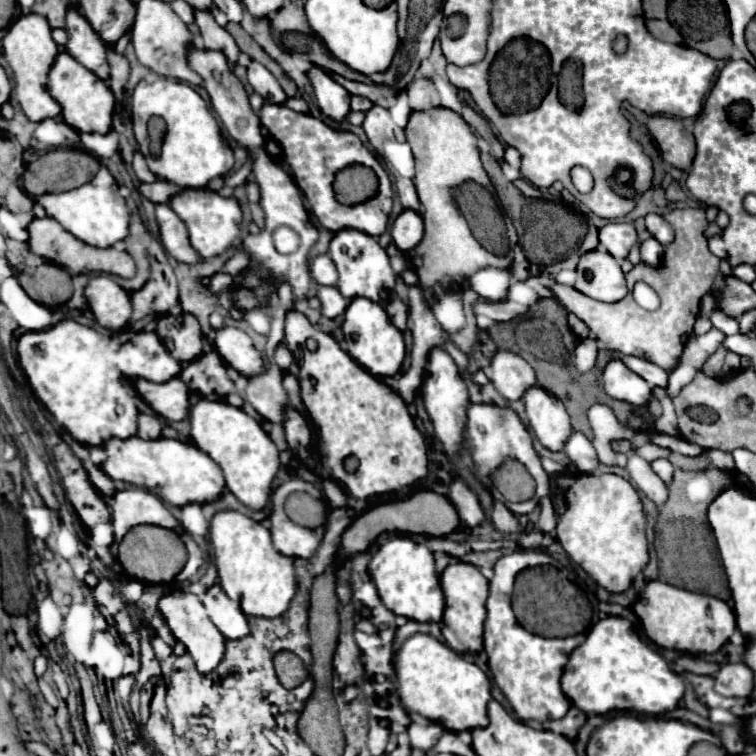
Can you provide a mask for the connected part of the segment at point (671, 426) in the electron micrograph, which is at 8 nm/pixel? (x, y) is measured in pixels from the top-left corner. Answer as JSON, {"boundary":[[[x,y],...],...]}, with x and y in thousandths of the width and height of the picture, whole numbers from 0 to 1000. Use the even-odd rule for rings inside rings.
{"boundary":[[[882,520],[877,522],[874,536],[877,536],[877,549],[869,554],[866,567],[869,567],[872,573],[898,575],[898,567],[896,567],[896,552],[893,552],[893,544],[890,544],[890,533],[888,533],[888,528],[885,528]]]}

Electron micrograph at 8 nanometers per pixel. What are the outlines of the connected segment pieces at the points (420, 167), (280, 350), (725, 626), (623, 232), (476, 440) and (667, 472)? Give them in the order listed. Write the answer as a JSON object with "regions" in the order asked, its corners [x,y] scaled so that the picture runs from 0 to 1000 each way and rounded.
{"regions":[[[[573,142],[565,147],[546,147],[538,168],[536,168],[538,189],[546,197],[549,205],[549,247],[554,266],[560,271],[557,287],[562,292],[562,313],[546,332],[546,348],[552,348],[552,340],[557,351],[549,351],[549,358],[554,364],[558,380],[565,380],[562,386],[565,396],[574,393],[574,382],[581,378],[590,384],[604,378],[607,372],[602,366],[610,366],[612,372],[620,369],[634,353],[655,351],[655,353],[673,356],[679,347],[672,337],[659,339],[640,329],[639,324],[626,313],[615,287],[607,282],[607,274],[602,271],[602,263],[597,261],[594,250],[602,245],[610,245],[618,237],[631,239],[644,249],[652,258],[655,251],[649,239],[636,221],[634,197],[631,197],[631,181],[626,179],[623,168],[612,160],[612,155],[591,142]]],[[[369,456],[369,459],[364,462],[364,480],[366,480],[366,483],[369,483],[369,488],[374,488],[374,491],[380,491],[380,488],[382,488],[382,483],[388,480],[385,464],[382,464],[377,456]]],[[[872,766],[856,769],[851,774],[851,782],[837,798],[837,808],[848,819],[853,840],[866,853],[880,856],[880,858],[946,864],[959,848],[964,848],[972,832],[972,813],[959,795],[940,790],[940,787],[906,782],[893,774],[877,771]]],[[[803,295],[792,303],[792,321],[813,340],[829,340],[832,329],[840,324],[843,308],[835,295]]],[[[620,533],[612,575],[615,575],[618,597],[626,607],[626,626],[631,634],[647,642],[647,626],[652,626],[663,615],[663,610],[684,607],[700,620],[700,626],[710,636],[710,660],[726,655],[729,631],[716,618],[713,602],[705,594],[705,583],[697,565],[692,562],[687,549],[676,538],[660,538],[660,536],[647,536],[647,533]]],[[[866,607],[866,610],[861,612],[861,618],[864,618],[864,623],[866,623],[880,639],[888,636],[888,631],[890,631],[890,615],[888,615],[882,607]]]]}

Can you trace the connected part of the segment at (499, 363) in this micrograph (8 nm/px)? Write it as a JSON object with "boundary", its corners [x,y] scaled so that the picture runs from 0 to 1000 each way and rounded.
{"boundary":[[[657,462],[655,470],[649,472],[649,504],[655,515],[671,528],[671,530],[684,530],[692,525],[692,520],[702,512],[710,509],[708,504],[708,491],[705,485],[684,467],[673,462]]]}

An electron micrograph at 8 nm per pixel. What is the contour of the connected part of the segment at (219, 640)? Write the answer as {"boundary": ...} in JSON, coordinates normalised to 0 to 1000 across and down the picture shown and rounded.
{"boundary":[[[229,782],[229,784],[218,787],[210,795],[210,808],[218,816],[218,824],[224,827],[226,837],[231,840],[231,845],[239,848],[247,856],[247,861],[253,864],[261,888],[263,890],[282,888],[290,880],[290,874],[295,872],[298,843],[290,837],[290,832],[284,832],[284,827],[274,816],[274,808],[271,808],[269,798],[261,792],[261,787],[245,784],[245,782]]]}

